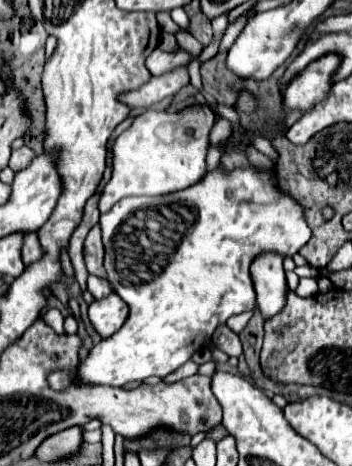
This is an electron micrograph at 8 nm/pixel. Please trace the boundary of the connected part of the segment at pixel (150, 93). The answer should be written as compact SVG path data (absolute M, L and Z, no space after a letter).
M178 67L166 75L160 77L152 77L148 83L144 83L142 87L134 89L134 91L124 91L118 95L120 103L126 103L130 109L148 109L154 103L162 101L164 97L170 97L174 93L178 93L184 85L188 85L188 71L186 67Z

